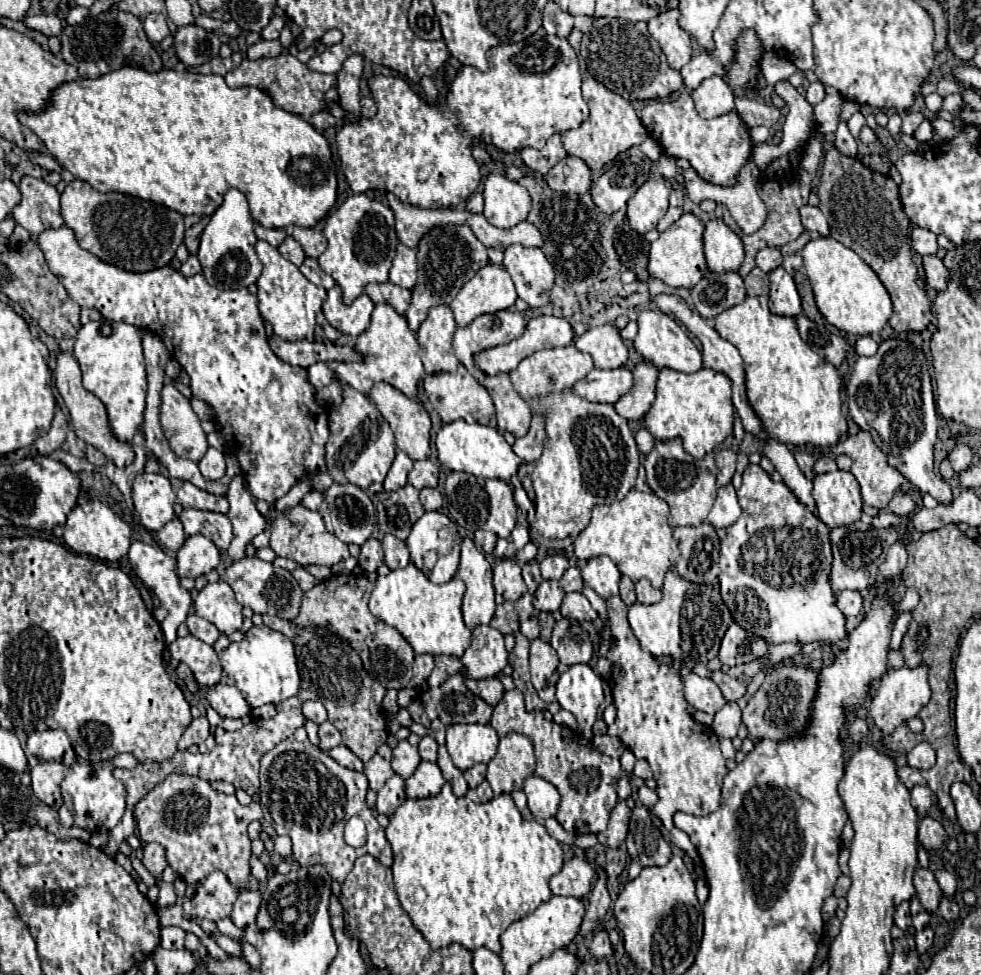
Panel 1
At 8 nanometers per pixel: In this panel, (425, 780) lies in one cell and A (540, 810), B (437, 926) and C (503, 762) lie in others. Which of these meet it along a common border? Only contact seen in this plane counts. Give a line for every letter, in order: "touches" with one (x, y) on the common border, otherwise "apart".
A: apart
B: touches (428, 796)
C: apart

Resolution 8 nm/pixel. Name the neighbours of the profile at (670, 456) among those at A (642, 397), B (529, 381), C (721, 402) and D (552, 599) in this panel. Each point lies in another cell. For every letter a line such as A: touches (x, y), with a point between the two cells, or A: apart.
A: apart
B: apart
C: touches (683, 446)
D: apart

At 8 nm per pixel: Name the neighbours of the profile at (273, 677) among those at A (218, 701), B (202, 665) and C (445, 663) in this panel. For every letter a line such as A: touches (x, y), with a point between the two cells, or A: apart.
A: touches (239, 692)
B: touches (220, 665)
C: apart

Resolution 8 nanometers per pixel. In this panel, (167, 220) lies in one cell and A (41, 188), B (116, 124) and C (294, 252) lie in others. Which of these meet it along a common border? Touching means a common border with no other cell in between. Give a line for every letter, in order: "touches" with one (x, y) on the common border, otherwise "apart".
A: touches (60, 210)
B: touches (130, 194)
C: apart

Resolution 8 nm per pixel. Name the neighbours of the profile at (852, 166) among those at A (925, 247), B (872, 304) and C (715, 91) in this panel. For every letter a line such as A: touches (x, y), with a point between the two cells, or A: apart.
A: touches (910, 239)
B: touches (871, 268)
C: apart

